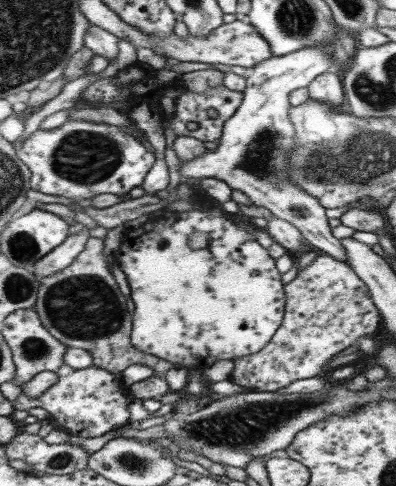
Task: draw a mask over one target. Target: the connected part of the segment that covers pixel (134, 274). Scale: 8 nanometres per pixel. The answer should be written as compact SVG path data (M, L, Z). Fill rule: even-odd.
M191 210L173 213L169 219L146 221L137 228L127 228L114 259L125 273L129 295L135 305L131 321L131 345L143 353L155 355L183 367L209 367L215 359L237 359L257 353L270 342L284 314L284 291L279 272L267 250L255 241L253 232L245 231L223 215ZM193 233L206 233L209 241L202 249L192 249L187 239Z

